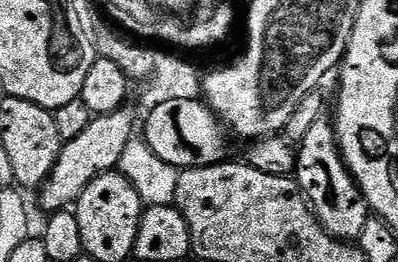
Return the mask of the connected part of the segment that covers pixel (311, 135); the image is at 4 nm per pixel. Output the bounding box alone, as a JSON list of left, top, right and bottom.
[295,116,371,242]

